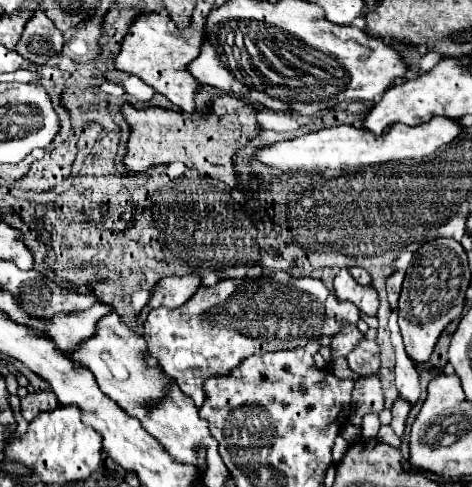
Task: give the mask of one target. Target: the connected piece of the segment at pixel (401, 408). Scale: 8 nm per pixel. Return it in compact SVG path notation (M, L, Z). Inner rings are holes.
M398 397L396 401L394 401L394 405L392 405L392 423L390 423L390 427L396 431L396 435L400 435L402 437L402 433L404 433L404 421L406 421L406 417L408 417L408 411L410 411L410 403L406 401L406 399L402 399L402 397Z

